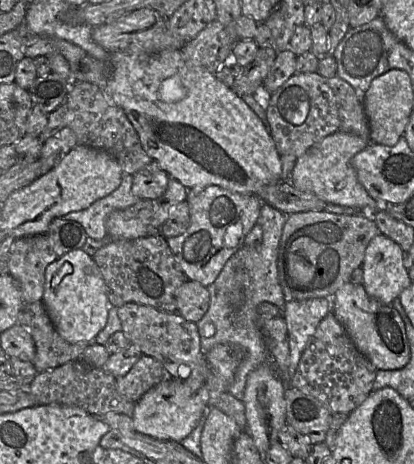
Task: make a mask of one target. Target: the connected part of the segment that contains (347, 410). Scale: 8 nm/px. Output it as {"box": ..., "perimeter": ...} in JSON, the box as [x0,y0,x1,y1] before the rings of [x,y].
{"box":[290,312,377,415],"perimeter":[[[332,312],[323,318],[302,353],[290,385],[319,400],[332,414],[349,415],[372,392],[377,369],[355,347]]]}

